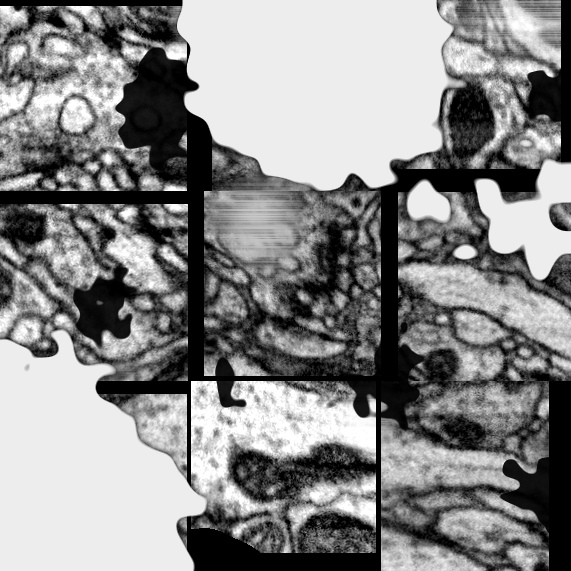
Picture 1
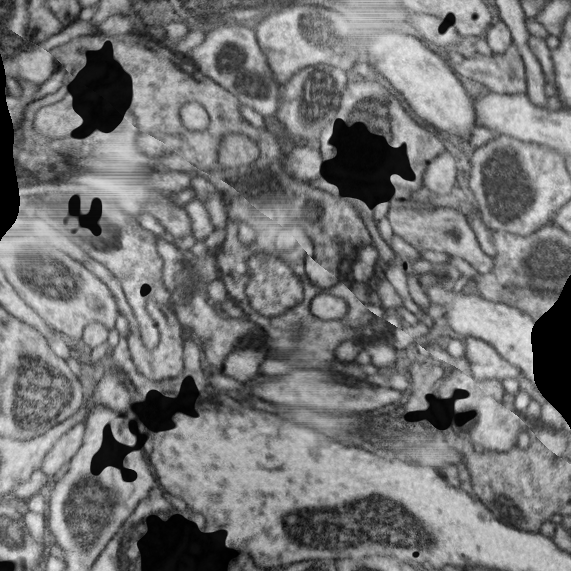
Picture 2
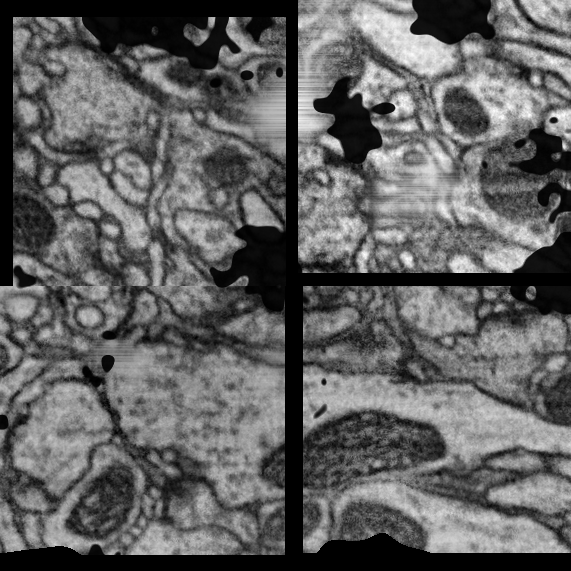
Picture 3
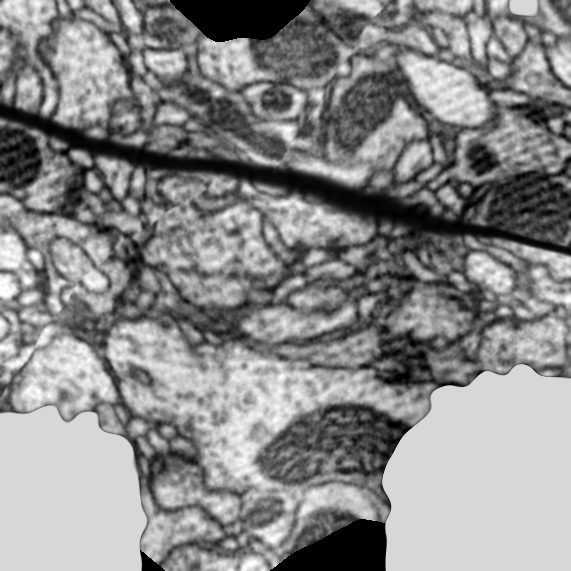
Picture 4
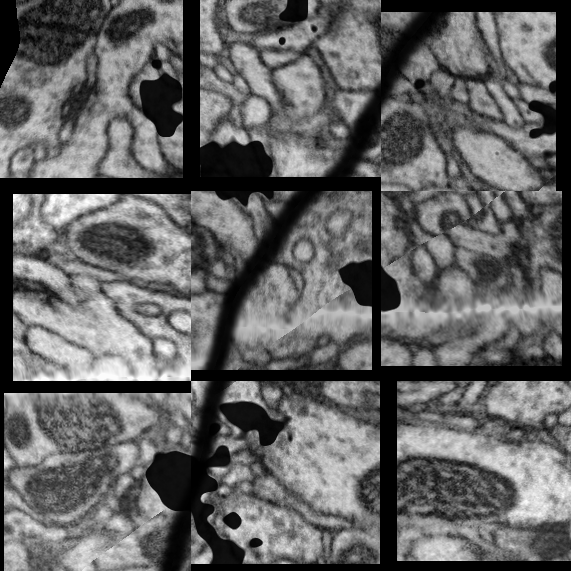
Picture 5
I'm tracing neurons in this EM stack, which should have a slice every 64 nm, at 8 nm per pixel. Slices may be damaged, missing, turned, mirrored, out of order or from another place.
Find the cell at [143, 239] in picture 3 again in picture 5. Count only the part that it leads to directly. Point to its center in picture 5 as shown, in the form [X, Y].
[213, 210]

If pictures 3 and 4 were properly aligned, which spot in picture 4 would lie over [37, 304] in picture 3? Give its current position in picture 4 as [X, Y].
[24, 282]

